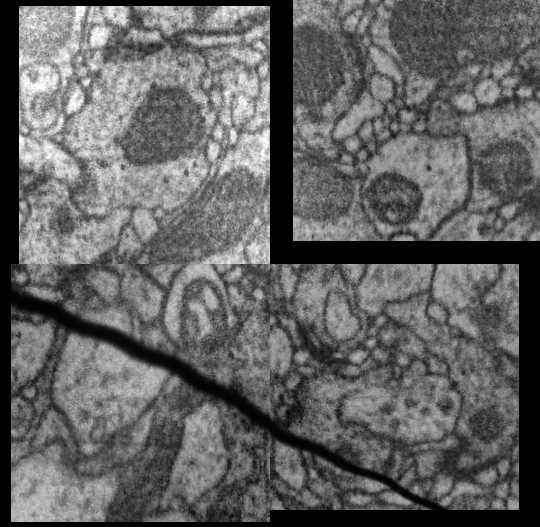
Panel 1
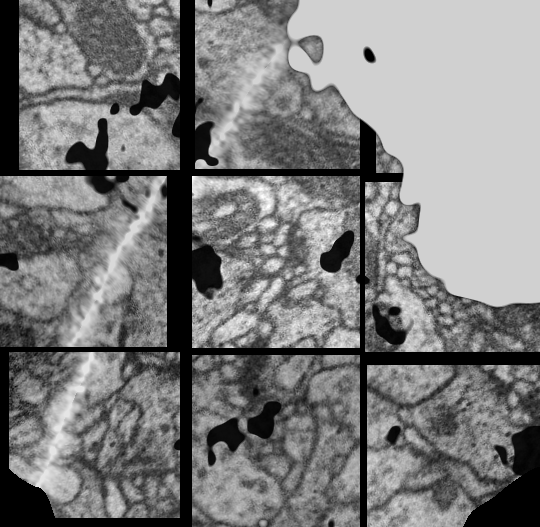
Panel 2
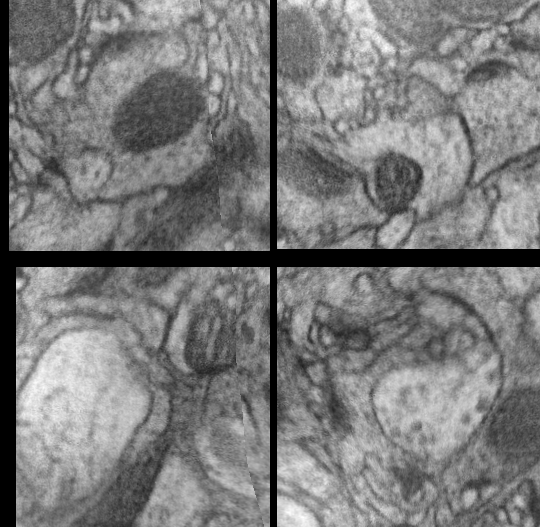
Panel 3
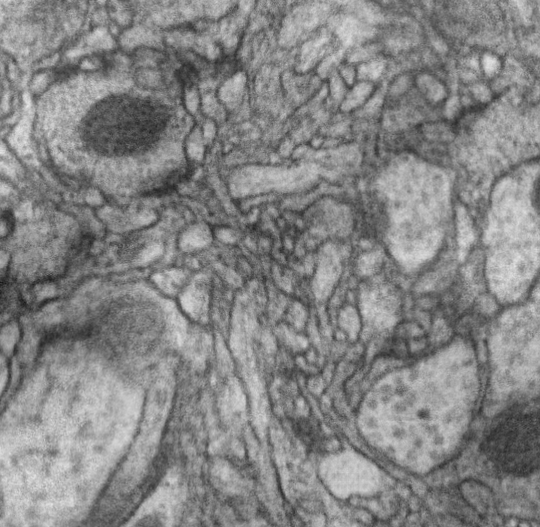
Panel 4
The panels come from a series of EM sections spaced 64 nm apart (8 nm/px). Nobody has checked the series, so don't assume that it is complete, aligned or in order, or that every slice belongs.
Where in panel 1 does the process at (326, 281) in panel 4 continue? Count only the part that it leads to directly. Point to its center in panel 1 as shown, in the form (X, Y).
(278, 358)

